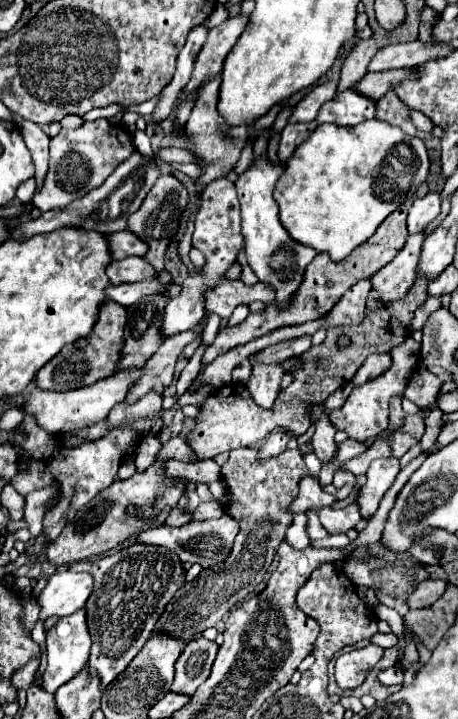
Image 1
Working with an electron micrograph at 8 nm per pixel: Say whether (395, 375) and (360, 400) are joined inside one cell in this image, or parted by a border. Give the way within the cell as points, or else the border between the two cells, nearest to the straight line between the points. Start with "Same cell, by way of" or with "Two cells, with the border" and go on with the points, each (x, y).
Same cell, by way of (377, 389)

